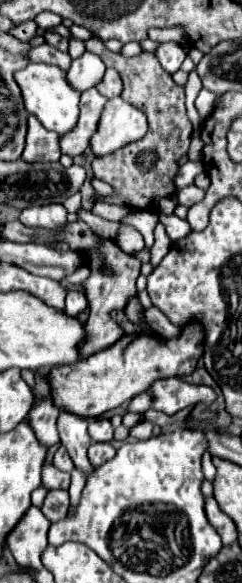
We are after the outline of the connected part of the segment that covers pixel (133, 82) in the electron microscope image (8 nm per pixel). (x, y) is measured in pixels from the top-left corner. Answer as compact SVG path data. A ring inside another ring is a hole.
M88 38L86 50L98 54L106 66L112 66L120 72L120 78L124 82L122 98L136 108L144 110L148 116L148 134L140 142L132 142L130 146L124 146L122 150L116 150L114 154L96 158L92 162L94 176L108 182L114 192L110 196L94 196L94 202L106 202L106 204L122 204L138 210L158 212L160 200L170 198L176 192L174 176L178 174L178 160L188 152L190 136L192 136L192 124L186 116L184 106L184 88L176 86L172 76L162 70L158 58L154 52L142 52L140 56L126 58L122 54L110 52L102 38Z

